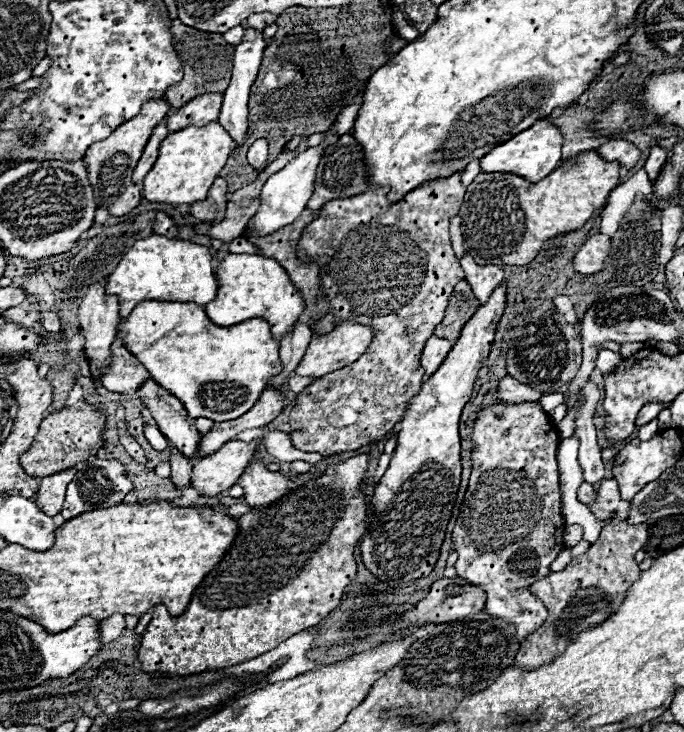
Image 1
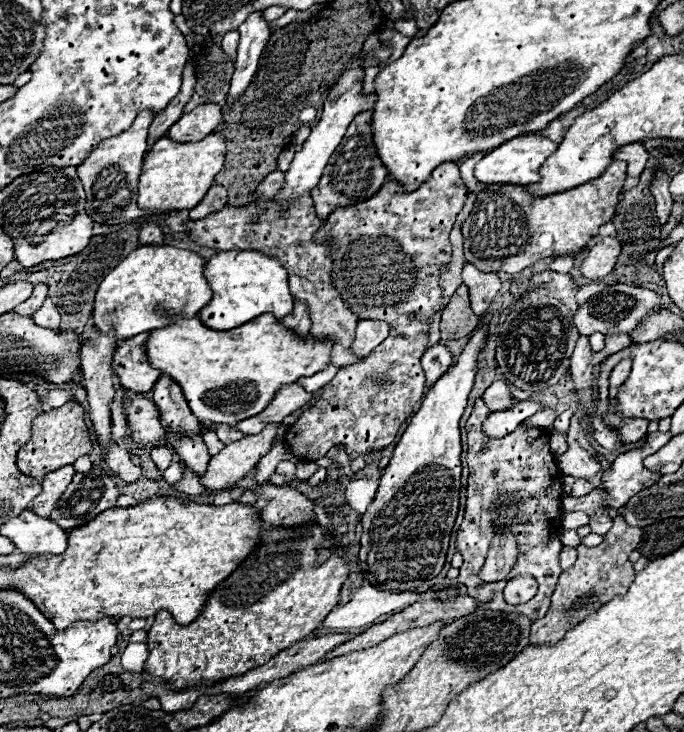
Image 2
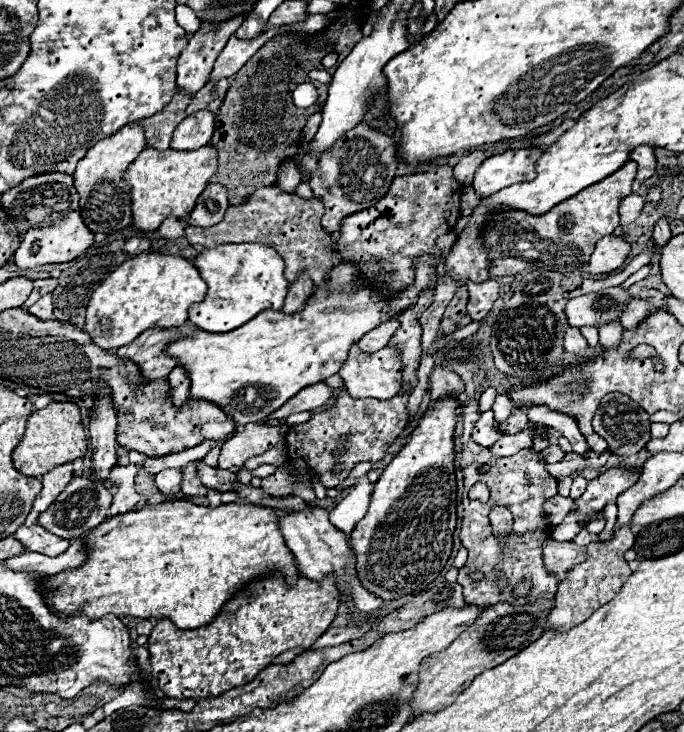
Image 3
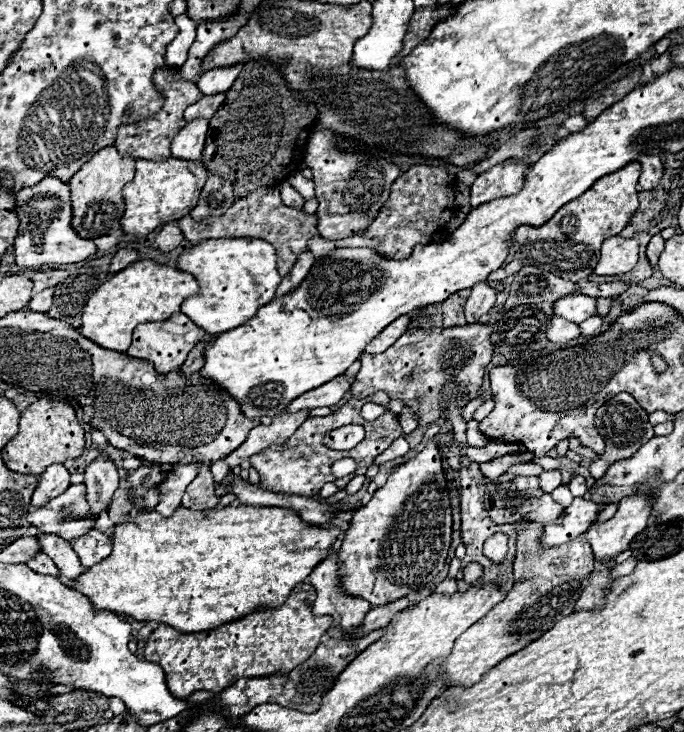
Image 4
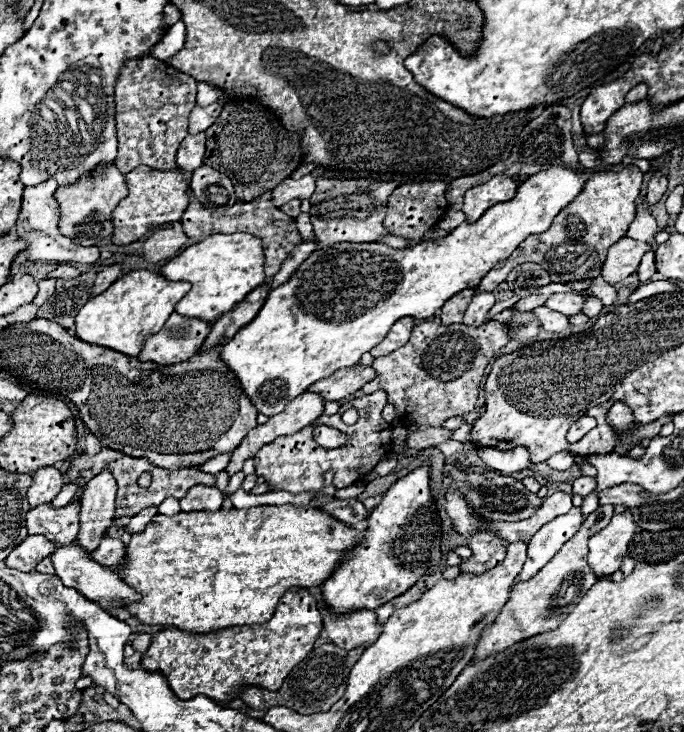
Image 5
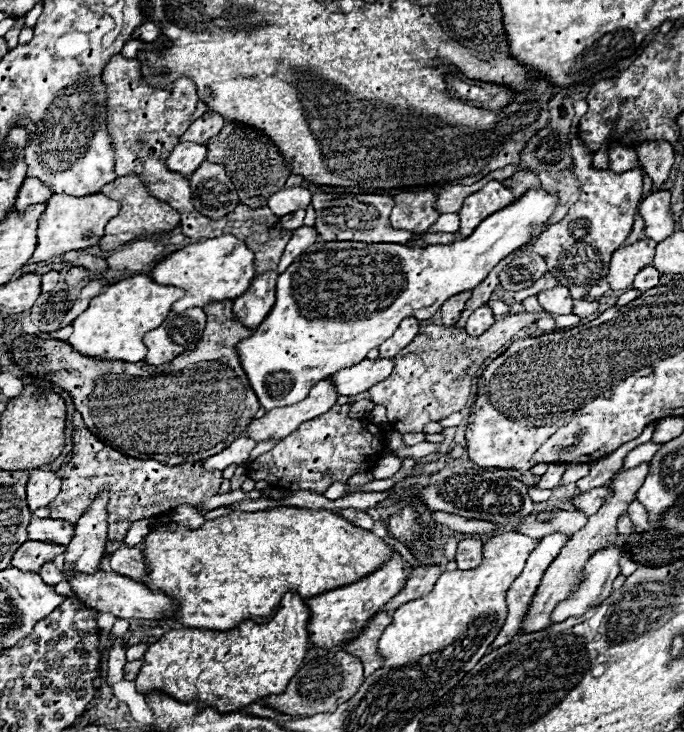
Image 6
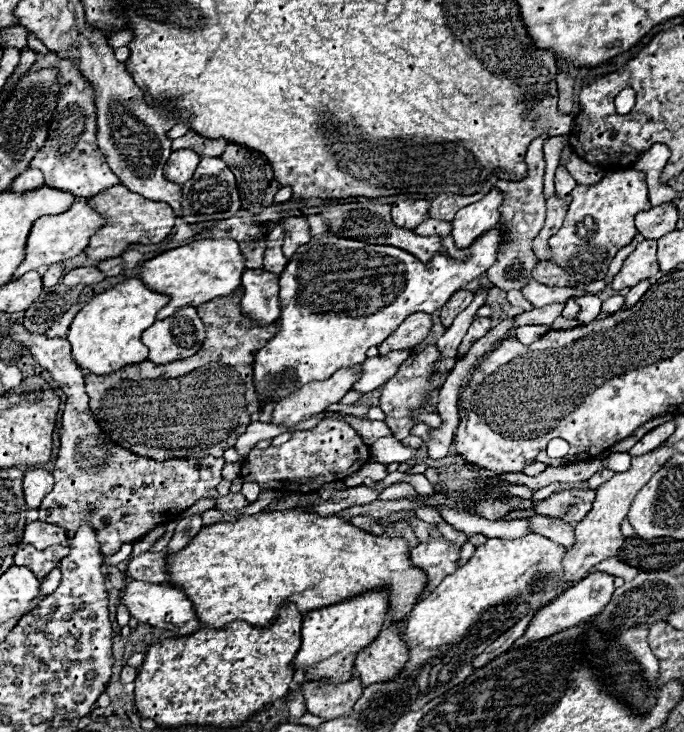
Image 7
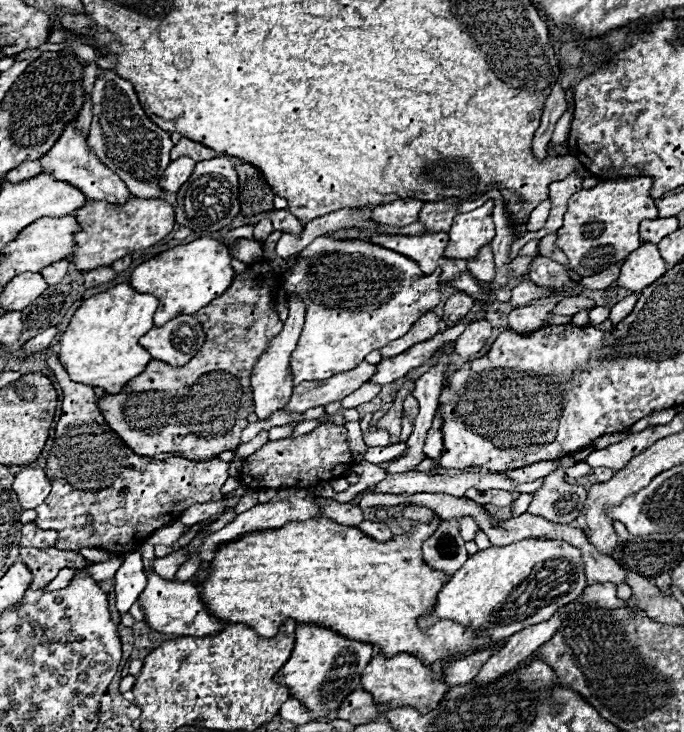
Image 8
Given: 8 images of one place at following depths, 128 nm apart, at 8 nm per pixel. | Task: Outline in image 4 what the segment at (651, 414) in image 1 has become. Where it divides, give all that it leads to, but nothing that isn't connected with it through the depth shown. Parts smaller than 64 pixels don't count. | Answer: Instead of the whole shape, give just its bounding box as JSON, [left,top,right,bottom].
[590,392,654,478]

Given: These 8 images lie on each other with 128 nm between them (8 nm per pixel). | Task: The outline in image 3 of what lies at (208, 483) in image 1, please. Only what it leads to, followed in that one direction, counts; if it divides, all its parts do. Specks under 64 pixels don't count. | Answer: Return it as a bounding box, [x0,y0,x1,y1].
[218,422,280,472]

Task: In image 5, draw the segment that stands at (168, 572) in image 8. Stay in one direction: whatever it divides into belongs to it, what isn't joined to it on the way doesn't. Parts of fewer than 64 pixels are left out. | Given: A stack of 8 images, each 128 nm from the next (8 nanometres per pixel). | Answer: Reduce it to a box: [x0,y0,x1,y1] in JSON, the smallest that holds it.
[90,534,126,566]

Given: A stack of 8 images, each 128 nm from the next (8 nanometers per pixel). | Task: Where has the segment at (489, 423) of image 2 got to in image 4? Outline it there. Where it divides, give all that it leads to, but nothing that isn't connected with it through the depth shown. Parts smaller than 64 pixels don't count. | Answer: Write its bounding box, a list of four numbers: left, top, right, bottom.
[466,420,490,448]

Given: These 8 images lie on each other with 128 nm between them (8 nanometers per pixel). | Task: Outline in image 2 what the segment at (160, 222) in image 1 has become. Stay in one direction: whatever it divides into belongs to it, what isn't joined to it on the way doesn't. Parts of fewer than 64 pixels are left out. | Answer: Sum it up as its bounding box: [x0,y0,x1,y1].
[138,224,164,244]

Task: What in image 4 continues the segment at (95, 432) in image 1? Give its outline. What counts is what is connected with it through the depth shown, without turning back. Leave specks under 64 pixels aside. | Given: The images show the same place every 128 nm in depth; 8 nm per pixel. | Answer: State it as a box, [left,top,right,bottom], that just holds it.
[2,398,84,474]

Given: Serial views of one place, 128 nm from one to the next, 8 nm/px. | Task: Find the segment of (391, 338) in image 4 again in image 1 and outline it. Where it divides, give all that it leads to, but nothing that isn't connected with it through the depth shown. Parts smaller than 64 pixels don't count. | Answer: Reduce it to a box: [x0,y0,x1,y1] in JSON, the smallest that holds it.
[296,322,370,378]

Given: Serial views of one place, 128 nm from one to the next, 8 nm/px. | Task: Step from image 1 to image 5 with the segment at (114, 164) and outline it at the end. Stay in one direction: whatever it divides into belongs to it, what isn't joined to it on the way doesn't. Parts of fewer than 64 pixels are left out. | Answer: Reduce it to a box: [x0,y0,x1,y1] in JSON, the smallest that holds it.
[56,162,128,246]

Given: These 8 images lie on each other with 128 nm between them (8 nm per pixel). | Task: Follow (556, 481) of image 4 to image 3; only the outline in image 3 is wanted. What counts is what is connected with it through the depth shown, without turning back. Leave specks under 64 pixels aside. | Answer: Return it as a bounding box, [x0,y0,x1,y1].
[548,454,588,480]

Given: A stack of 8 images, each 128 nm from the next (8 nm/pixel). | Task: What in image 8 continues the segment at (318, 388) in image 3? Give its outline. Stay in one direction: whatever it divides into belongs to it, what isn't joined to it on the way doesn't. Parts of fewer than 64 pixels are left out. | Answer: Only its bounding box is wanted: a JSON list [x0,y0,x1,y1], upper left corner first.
[368,324,466,386]

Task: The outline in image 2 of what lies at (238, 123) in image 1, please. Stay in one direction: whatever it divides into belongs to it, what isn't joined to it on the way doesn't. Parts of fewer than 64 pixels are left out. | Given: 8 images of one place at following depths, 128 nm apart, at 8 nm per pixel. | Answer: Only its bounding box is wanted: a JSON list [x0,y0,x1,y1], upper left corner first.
[226,12,270,104]

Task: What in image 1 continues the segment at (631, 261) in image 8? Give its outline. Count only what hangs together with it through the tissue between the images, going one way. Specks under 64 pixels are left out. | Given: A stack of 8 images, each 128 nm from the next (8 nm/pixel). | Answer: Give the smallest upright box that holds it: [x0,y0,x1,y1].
[572,234,610,274]

